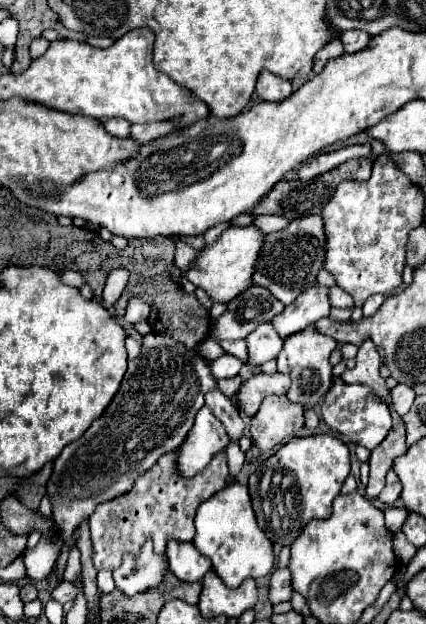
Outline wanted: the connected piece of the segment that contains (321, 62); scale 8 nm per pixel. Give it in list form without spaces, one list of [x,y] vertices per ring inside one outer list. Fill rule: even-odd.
[[[332,40],[328,46],[324,46],[316,56],[314,56],[314,74],[320,74],[322,68],[330,58],[340,58],[344,54],[344,46],[340,40]]]

